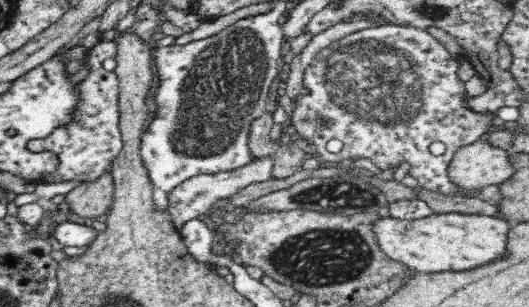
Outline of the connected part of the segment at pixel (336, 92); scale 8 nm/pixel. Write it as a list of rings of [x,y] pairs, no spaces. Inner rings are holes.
[[[387,24],[386,26],[374,27],[367,32],[356,32],[354,34],[348,34],[336,42],[332,42],[332,45],[325,49],[319,50],[318,54],[312,59],[310,66],[305,70],[303,78],[303,87],[307,90],[306,94],[300,95],[295,98],[296,106],[292,110],[288,122],[291,124],[291,128],[296,130],[300,136],[312,141],[316,145],[317,156],[326,160],[326,162],[340,162],[341,160],[358,160],[358,158],[368,158],[372,160],[374,164],[382,171],[388,171],[388,168],[398,168],[400,164],[410,164],[410,170],[408,175],[418,181],[418,184],[426,190],[432,190],[432,192],[438,192],[438,194],[446,194],[446,196],[458,197],[460,195],[460,187],[450,179],[448,173],[448,164],[452,160],[454,153],[463,146],[476,142],[480,136],[490,132],[490,126],[494,122],[494,116],[496,113],[476,112],[472,111],[472,108],[468,107],[468,101],[466,99],[466,87],[465,82],[458,77],[458,68],[461,63],[461,58],[452,55],[440,42],[434,39],[427,31],[418,28],[406,28],[398,24]],[[330,140],[340,140],[342,142],[342,148],[339,152],[332,153],[328,151],[328,142]],[[432,142],[442,142],[446,145],[445,153],[442,155],[434,155],[430,152],[428,147]]]

